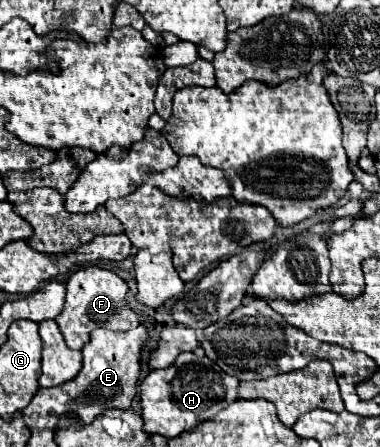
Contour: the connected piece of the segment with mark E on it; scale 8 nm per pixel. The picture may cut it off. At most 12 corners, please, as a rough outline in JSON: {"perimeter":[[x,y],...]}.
{"perimeter":[[145,325],[97,329],[83,369],[39,389],[23,409],[33,431],[61,413],[91,423],[137,395]]}

